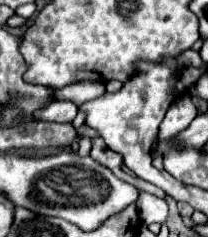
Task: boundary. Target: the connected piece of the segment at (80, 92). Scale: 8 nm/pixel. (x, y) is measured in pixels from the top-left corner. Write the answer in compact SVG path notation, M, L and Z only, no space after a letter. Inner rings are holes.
M77 82L77 84L57 90L55 100L71 100L79 106L91 98L99 98L99 94L103 94L103 92L105 92L103 82Z

